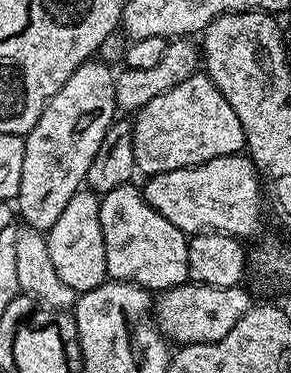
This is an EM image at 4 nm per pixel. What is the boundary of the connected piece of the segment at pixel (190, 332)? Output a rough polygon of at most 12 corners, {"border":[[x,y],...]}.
{"border":[[185,283],[154,301],[159,336],[214,343],[253,308],[240,285]]}

